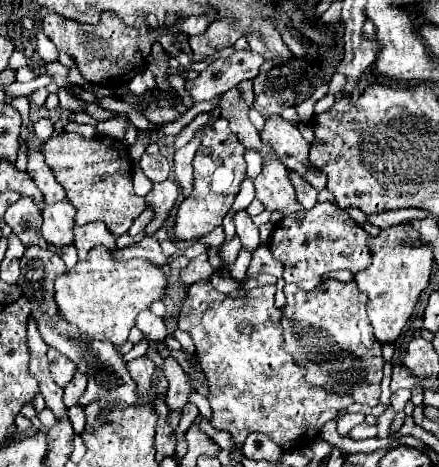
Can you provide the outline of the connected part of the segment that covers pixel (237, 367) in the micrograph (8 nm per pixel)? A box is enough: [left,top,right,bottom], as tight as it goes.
[179,278,353,450]

